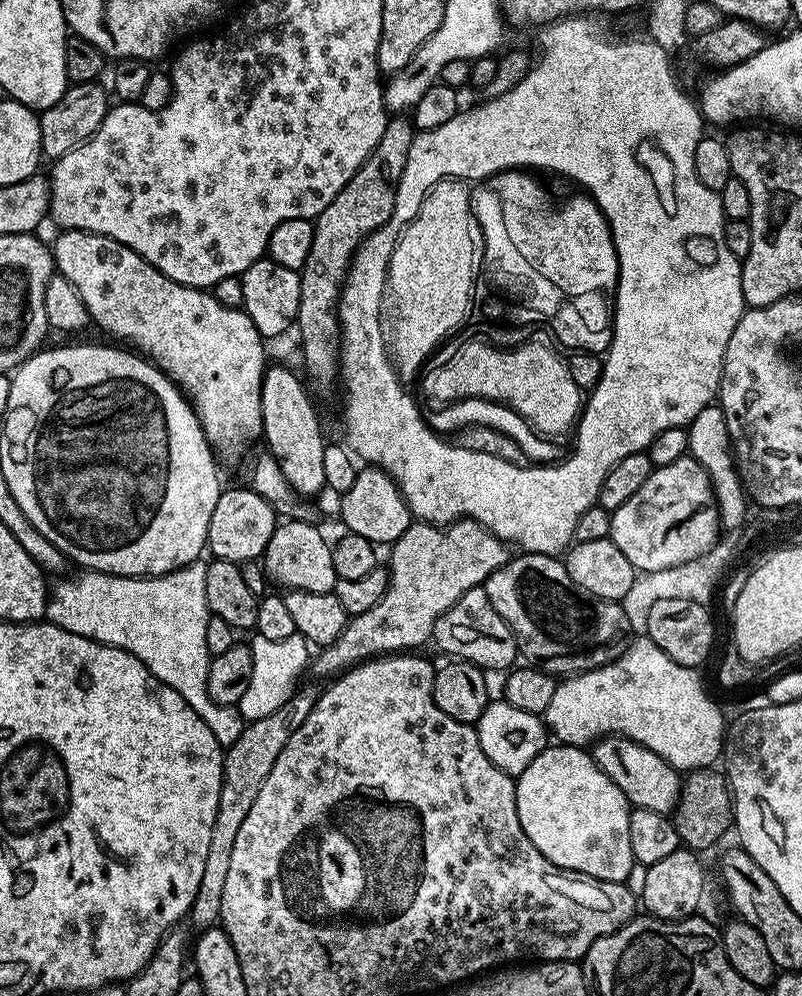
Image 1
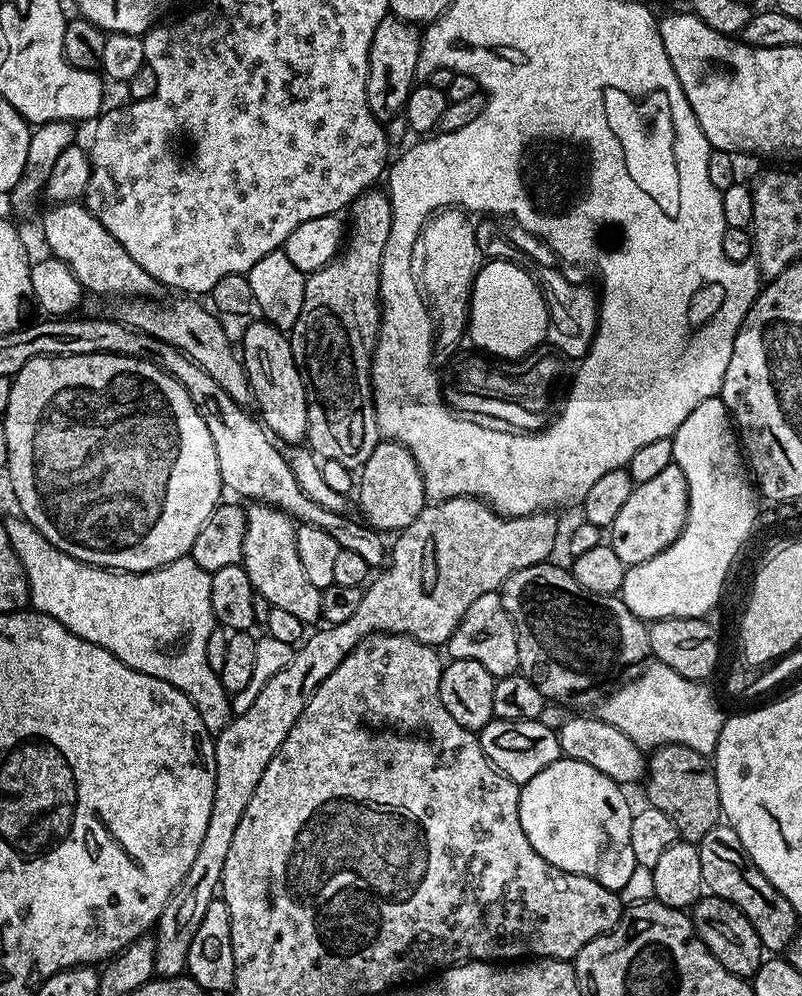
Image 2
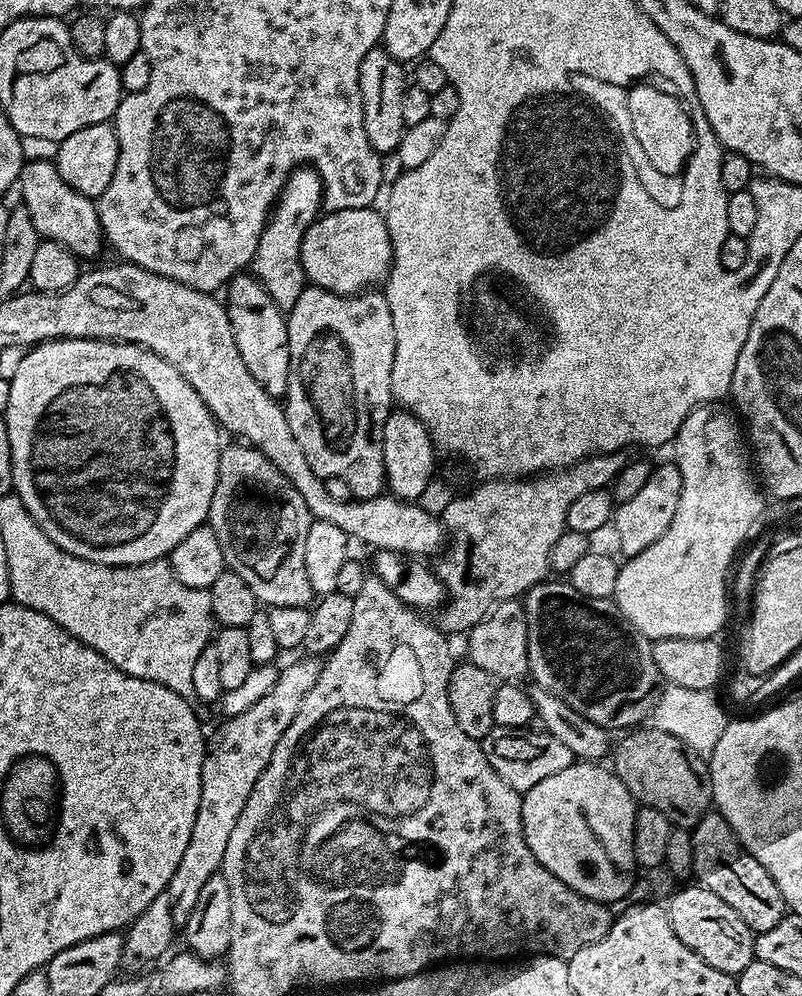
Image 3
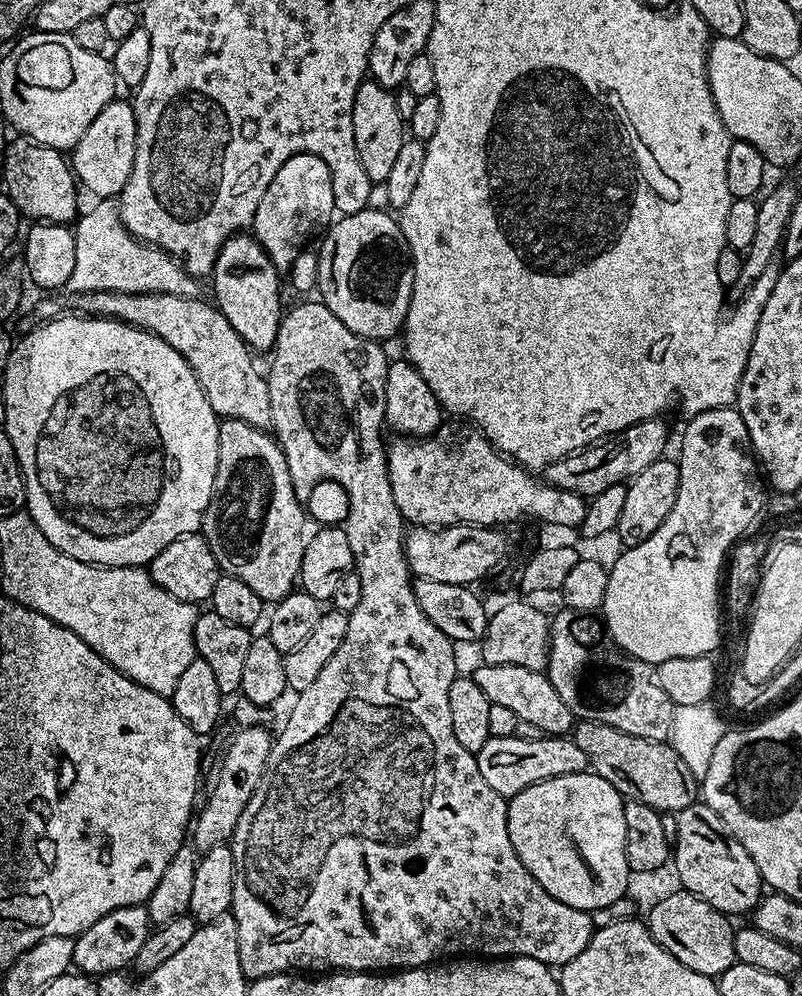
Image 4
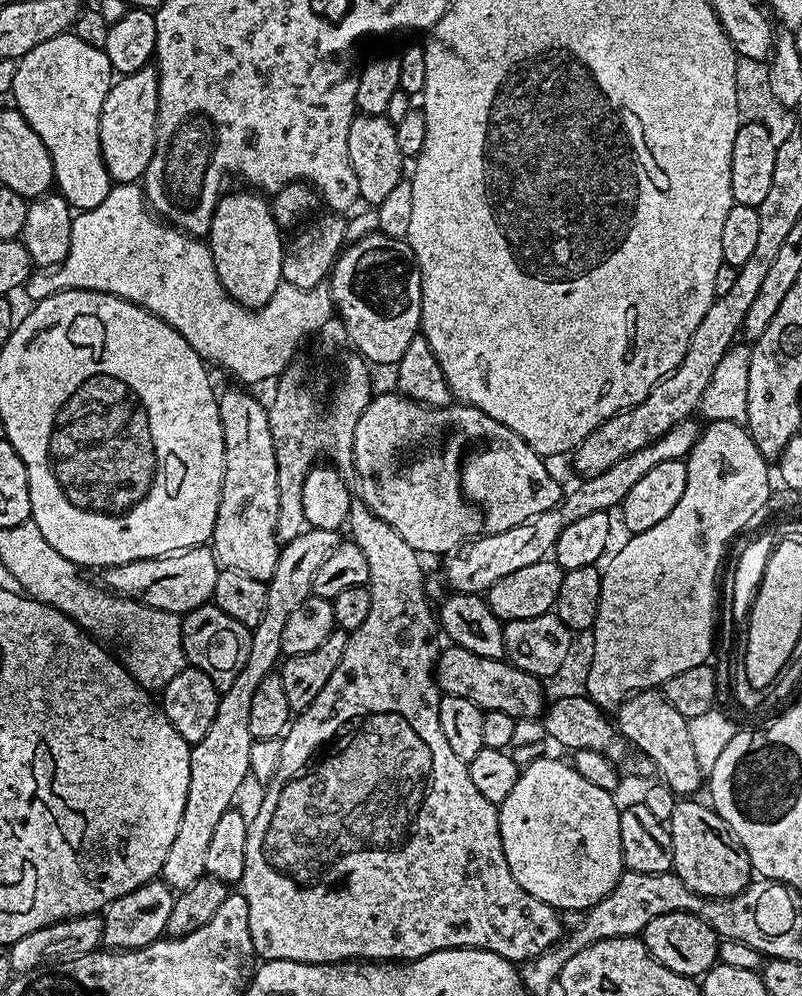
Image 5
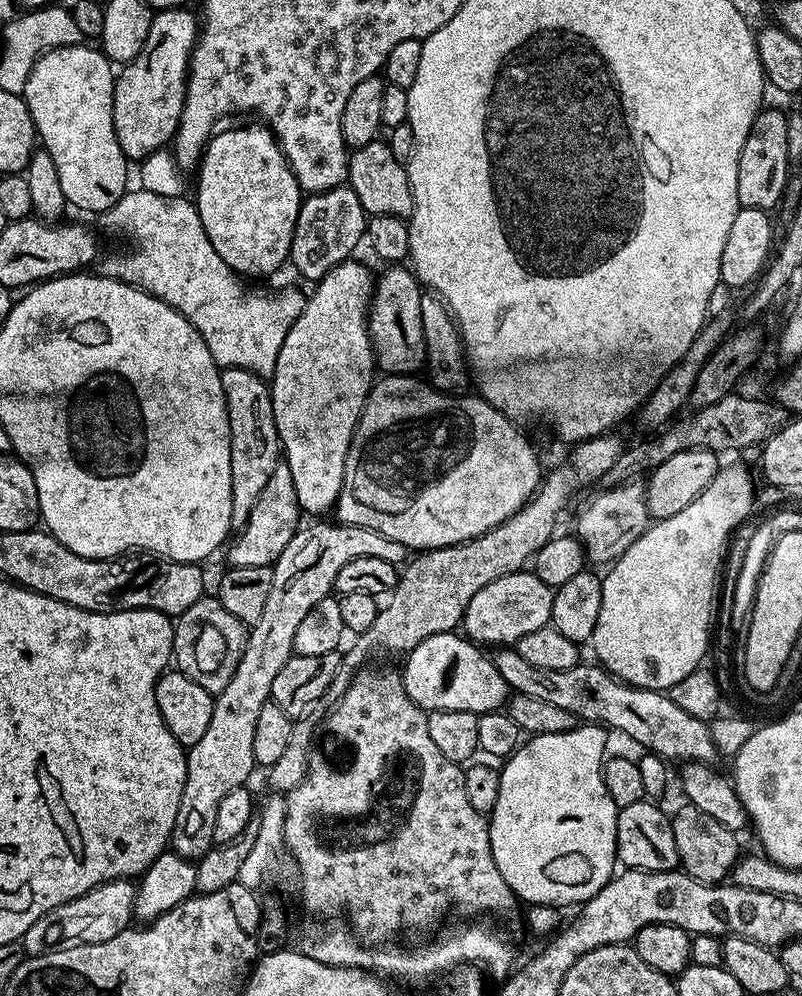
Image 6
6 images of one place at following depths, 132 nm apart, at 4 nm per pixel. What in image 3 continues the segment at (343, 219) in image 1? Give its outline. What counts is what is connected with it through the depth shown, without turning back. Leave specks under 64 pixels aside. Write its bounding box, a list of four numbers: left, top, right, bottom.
[282,286,394,500]

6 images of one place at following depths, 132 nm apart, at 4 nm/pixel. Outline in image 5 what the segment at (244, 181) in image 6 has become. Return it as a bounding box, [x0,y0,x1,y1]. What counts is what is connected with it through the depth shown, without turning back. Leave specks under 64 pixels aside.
[206,191,285,309]

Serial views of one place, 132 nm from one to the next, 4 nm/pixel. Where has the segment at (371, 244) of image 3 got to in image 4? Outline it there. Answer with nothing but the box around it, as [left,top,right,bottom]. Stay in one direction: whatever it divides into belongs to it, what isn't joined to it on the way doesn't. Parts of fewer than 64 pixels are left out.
[316,207,414,342]

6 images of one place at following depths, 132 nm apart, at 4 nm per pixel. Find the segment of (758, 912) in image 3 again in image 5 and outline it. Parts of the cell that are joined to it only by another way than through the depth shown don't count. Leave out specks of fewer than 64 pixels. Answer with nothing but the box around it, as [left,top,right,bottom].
[668,798,753,900]

